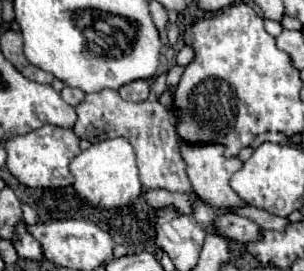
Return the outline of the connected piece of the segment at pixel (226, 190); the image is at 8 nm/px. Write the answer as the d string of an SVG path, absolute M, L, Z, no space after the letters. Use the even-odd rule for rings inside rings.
M179 140L179 150L181 156L187 164L187 176L191 180L193 192L213 208L227 208L227 206L243 206L245 202L231 190L229 178L243 166L239 158L227 158L225 156L225 146L221 144L205 144L205 146L189 146L189 142Z

